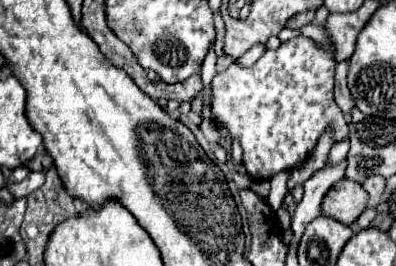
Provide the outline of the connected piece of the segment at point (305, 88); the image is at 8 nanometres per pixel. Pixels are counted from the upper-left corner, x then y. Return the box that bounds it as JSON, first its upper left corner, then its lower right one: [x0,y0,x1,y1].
[213,36,349,180]

